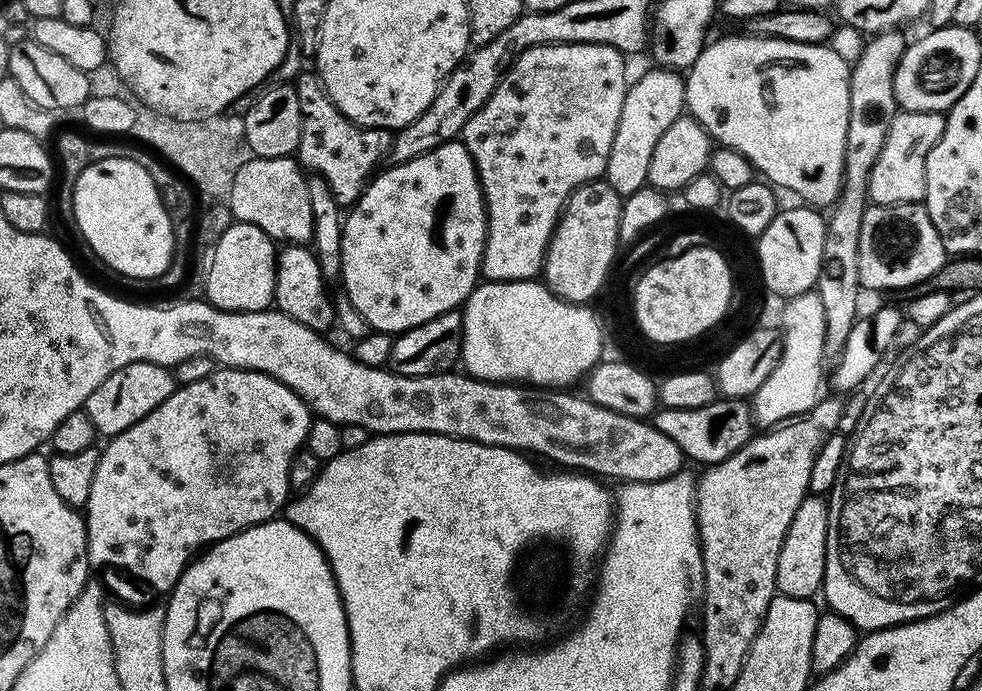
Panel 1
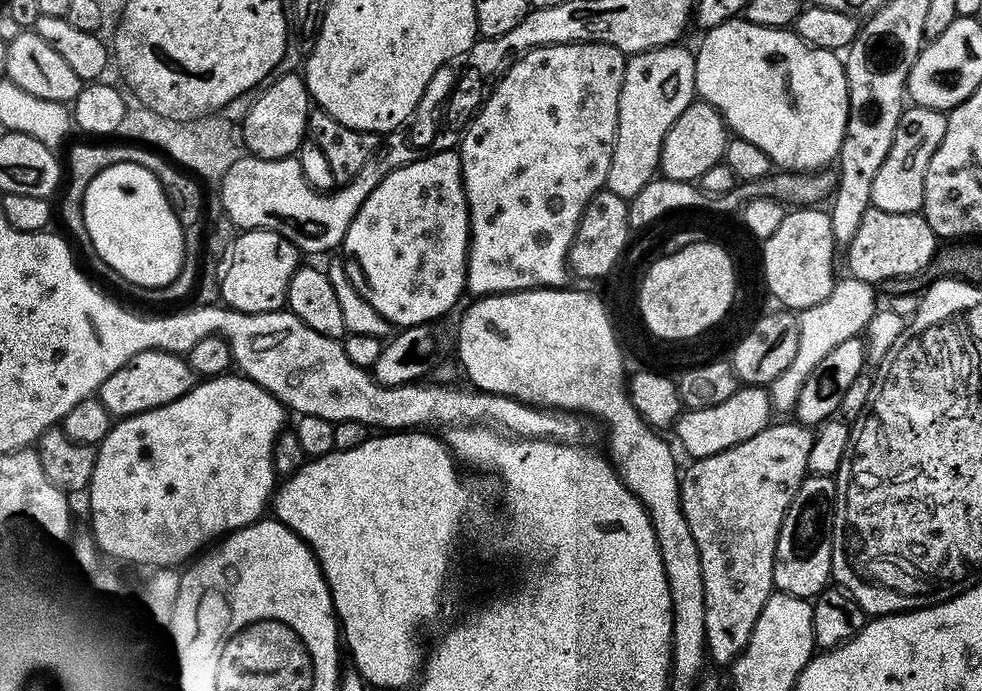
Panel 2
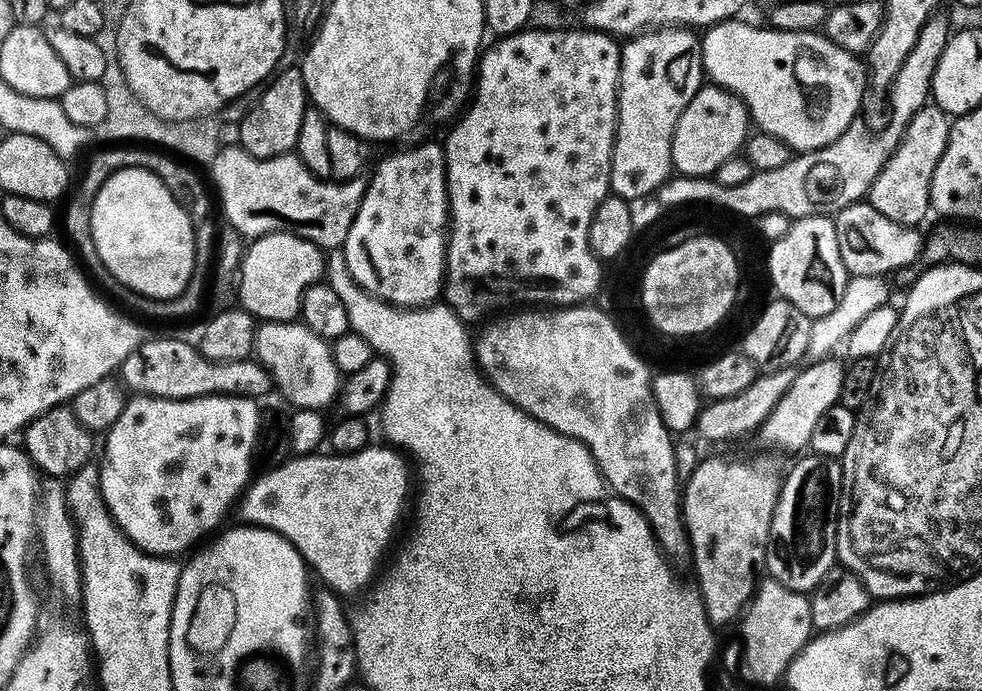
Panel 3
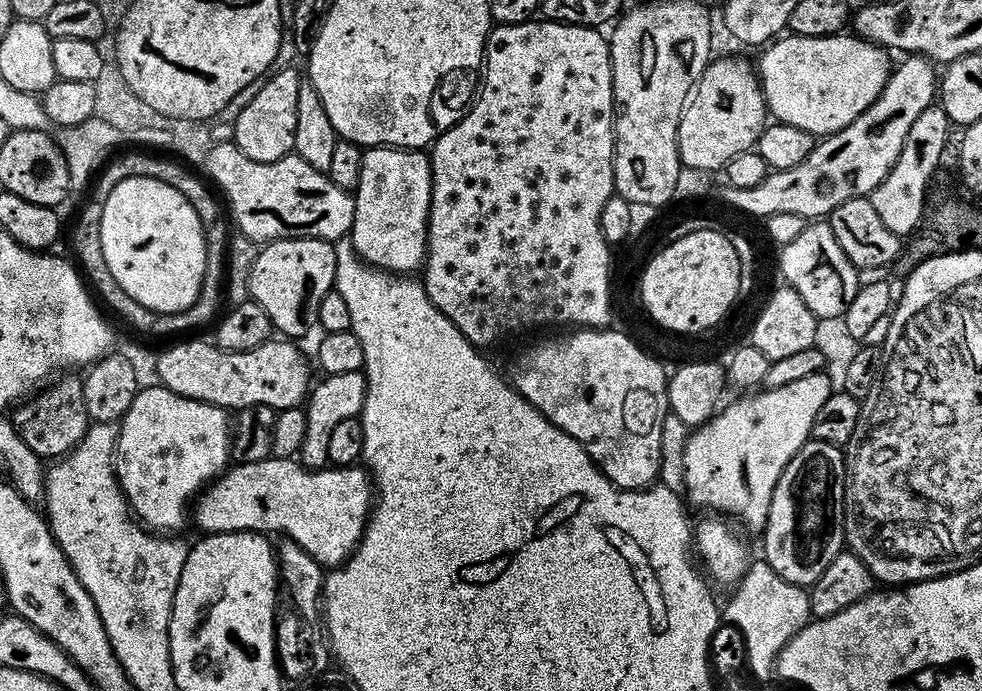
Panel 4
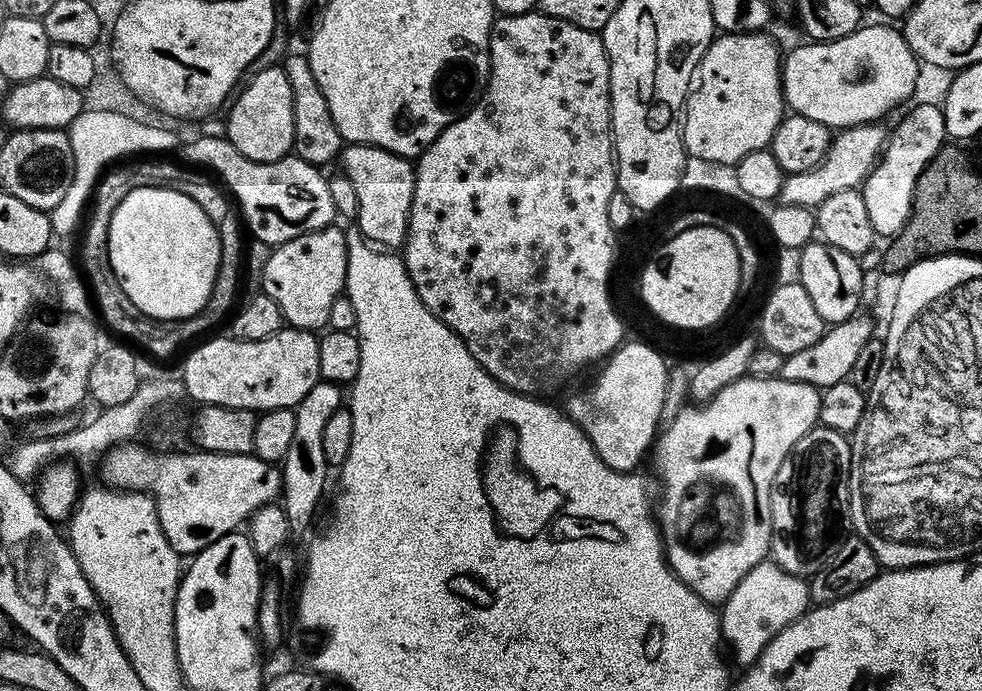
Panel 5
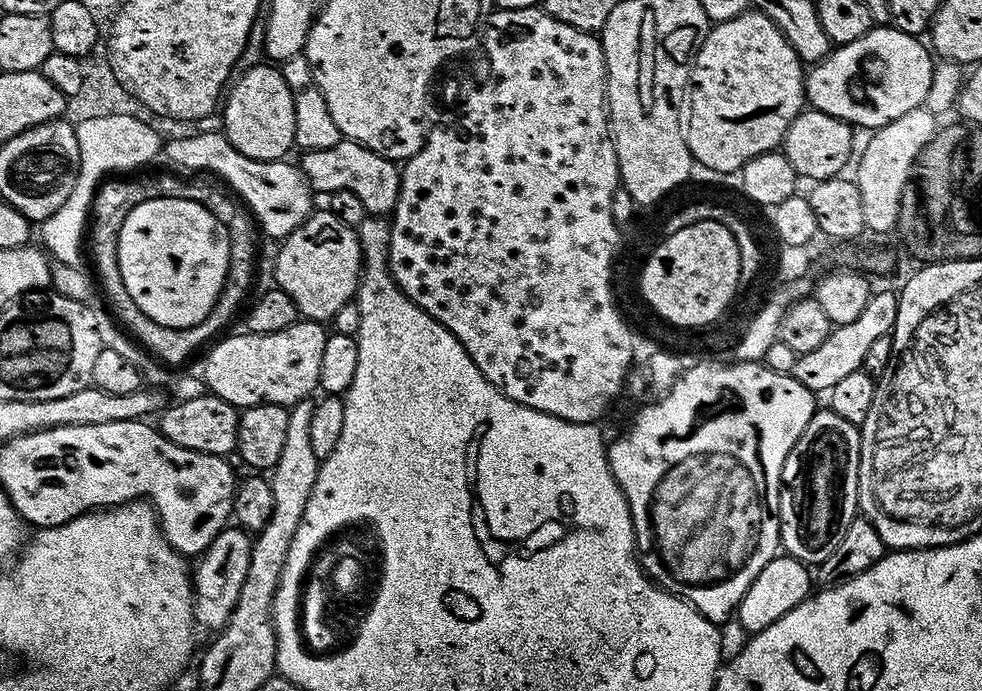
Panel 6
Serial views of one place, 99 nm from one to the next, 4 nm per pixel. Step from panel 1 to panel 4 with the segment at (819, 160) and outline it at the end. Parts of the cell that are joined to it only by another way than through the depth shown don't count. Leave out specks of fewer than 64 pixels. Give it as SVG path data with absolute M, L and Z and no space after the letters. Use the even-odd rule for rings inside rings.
M784 34L771 41L763 49L758 63L760 87L764 90L764 102L773 121L798 126L812 136L823 138L832 136L838 130L850 126L858 114L862 114L882 94L894 64L888 61L889 53L879 44L862 40L855 34L835 36L797 36Z

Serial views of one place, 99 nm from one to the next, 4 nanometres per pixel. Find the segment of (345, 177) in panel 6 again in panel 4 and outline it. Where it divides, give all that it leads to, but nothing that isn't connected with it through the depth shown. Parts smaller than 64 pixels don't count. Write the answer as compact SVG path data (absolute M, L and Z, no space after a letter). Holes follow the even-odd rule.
M364 148L362 158L362 178L358 178L358 186L354 193L356 209L354 210L354 222L352 223L351 238L354 250L361 260L371 264L374 268L383 268L385 272L393 274L412 274L424 263L424 253L428 251L428 211L430 210L430 198L432 197L432 161L429 153L424 150L409 150L406 148Z

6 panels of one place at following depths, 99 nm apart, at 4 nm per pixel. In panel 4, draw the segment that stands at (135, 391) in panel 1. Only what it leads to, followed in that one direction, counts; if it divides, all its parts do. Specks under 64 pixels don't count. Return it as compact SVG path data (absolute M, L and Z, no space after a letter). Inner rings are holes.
M273 338L254 350L227 352L215 343L188 340L168 348L156 360L159 383L179 396L217 404L225 410L249 408L251 404L270 406L277 410L294 408L305 403L310 391L308 364L288 338Z

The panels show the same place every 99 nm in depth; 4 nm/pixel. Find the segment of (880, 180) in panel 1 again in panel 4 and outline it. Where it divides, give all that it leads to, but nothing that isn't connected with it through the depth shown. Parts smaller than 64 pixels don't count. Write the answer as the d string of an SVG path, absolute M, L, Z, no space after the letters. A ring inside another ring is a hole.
M933 106L922 110L922 114L918 114L918 119L914 121L914 126L910 126L910 134L906 134L906 146L902 146L902 154L898 154L898 162L894 162L886 178L872 192L870 199L874 210L878 210L878 218L882 218L886 230L890 230L896 236L907 238L920 227L926 211L924 195L927 194L928 183L931 182L932 175L935 174L936 167L944 156L944 147L948 144L948 128L950 129L950 121L943 108Z

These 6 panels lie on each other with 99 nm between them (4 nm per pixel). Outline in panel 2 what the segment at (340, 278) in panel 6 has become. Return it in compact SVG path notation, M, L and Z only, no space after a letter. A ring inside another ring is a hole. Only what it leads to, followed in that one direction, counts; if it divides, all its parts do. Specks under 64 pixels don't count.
M250 228L241 231L230 249L232 261L219 277L220 300L236 312L278 312L288 303L290 278L301 267L302 256L297 248L282 234L265 228Z

